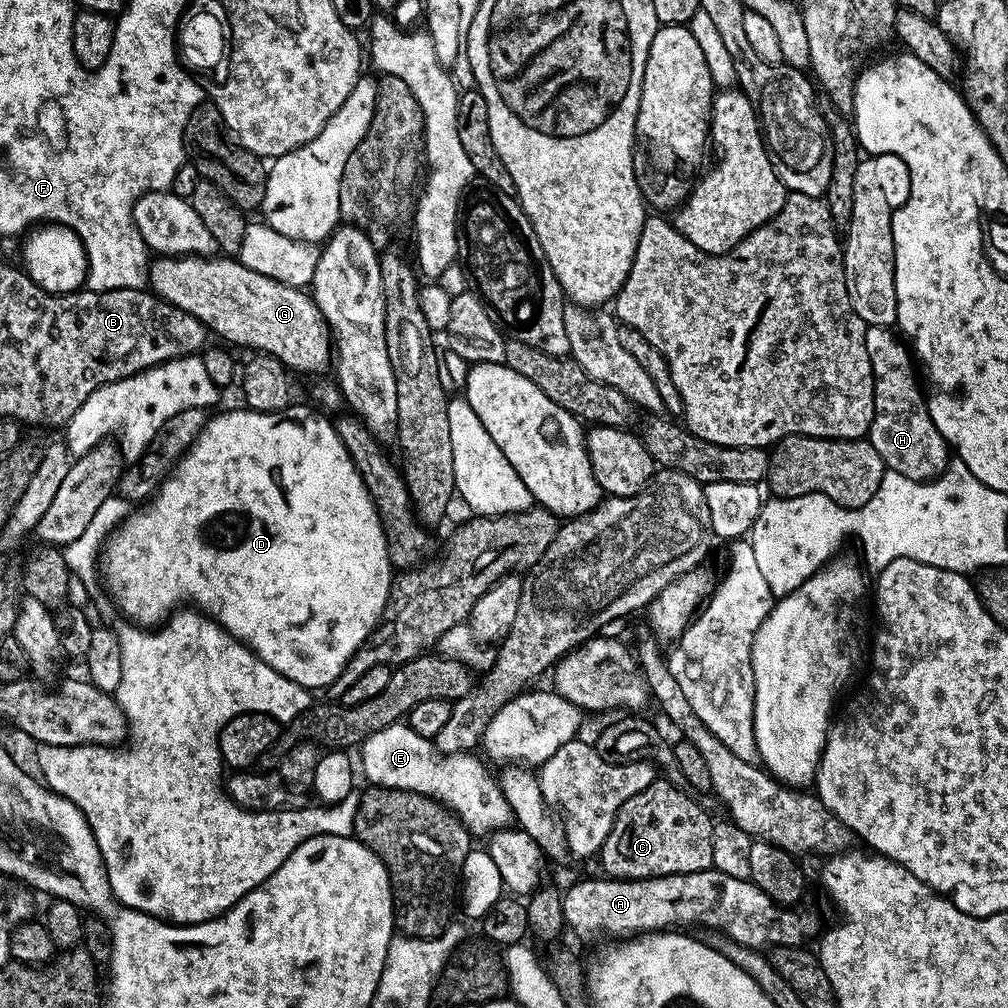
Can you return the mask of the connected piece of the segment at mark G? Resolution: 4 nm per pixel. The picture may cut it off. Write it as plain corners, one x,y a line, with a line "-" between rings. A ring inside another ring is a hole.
198,256
158,258
150,268
150,288
161,301
171,304
174,308
180,308
183,312
189,312
200,320
205,329
212,331
213,328
218,335
225,336
220,338
229,345
241,344
244,348
256,348
252,350
281,360
284,367
293,373
324,372
331,360
333,363
334,340
330,335
330,327
311,295
304,288
292,288
274,278
266,278
266,274
250,270
240,263
239,259

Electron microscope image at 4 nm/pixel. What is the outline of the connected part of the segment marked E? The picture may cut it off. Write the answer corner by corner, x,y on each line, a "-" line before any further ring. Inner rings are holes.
404,722
394,723
366,737
360,749
358,764
364,767
364,776
369,785
401,788
431,796
455,812
473,837
499,833
513,823
512,808
504,797
497,777
488,773
489,765
479,755
467,756
464,750
441,750
429,737
419,736

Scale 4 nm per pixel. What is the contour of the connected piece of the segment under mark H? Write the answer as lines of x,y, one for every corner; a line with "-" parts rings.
871,326
866,330
866,350
870,354
870,366
876,379
874,382
874,414
876,417
872,419
872,428
867,434
867,439
872,441
874,450
878,450
878,454
891,471
902,474
908,480
931,482
948,467
950,449
948,443
942,438
942,434
938,434
928,413
925,393
920,393
920,384
916,381
915,374
912,373
913,353
909,345
907,348
892,331
891,327
874,328

